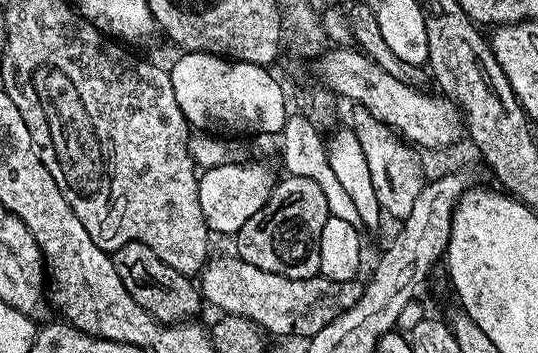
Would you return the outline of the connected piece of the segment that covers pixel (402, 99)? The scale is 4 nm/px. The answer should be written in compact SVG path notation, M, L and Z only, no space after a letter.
M381 70L374 74L374 78L366 78L366 94L360 106L415 147L436 150L463 141L464 119L461 110L445 97L426 92L425 89L402 84Z

